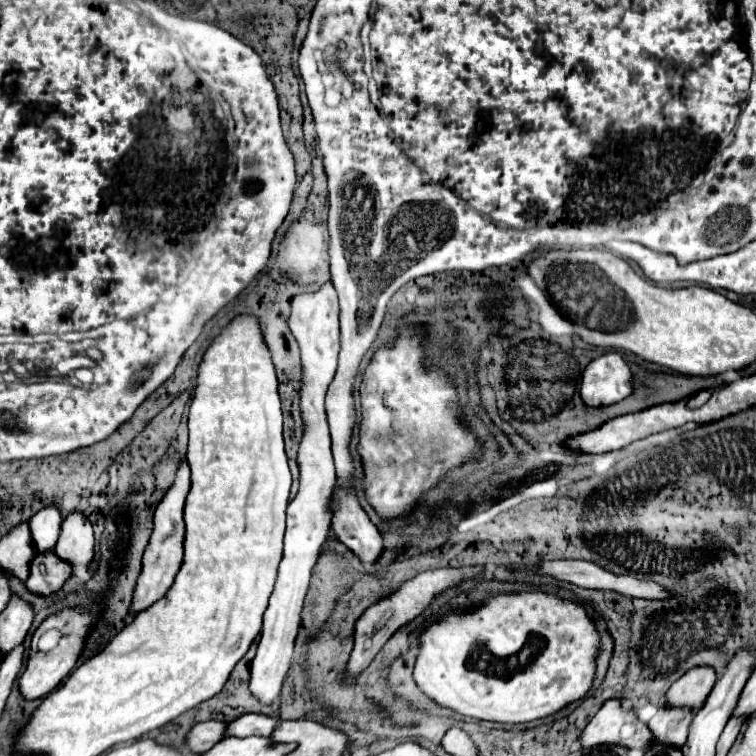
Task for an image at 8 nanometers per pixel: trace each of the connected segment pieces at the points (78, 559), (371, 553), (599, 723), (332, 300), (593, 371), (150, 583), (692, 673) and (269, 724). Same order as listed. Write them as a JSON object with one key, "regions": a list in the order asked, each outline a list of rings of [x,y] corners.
{"regions":[[[[81,511],[69,513],[61,523],[55,553],[71,563],[89,563],[93,557],[93,527]]],[[[339,493],[339,505],[333,515],[333,529],[363,563],[375,563],[385,551],[383,537],[371,525],[367,513],[359,507],[353,493]]],[[[609,699],[581,733],[581,745],[591,749],[615,743],[629,749],[645,749],[651,735],[651,729],[639,721],[633,709],[623,709],[621,699]]],[[[331,281],[323,283],[321,289],[317,289],[315,293],[303,293],[291,299],[291,317],[289,317],[289,329],[291,333],[297,337],[299,347],[301,347],[301,365],[303,365],[303,387],[301,387],[301,411],[303,411],[303,421],[305,421],[305,433],[303,433],[303,441],[299,447],[299,455],[297,455],[297,463],[299,463],[299,471],[301,471],[301,487],[297,497],[289,503],[287,507],[287,533],[285,533],[285,551],[283,551],[283,559],[279,565],[279,573],[277,573],[277,581],[275,581],[275,589],[271,593],[269,599],[269,607],[263,615],[263,629],[261,629],[261,639],[259,639],[259,647],[257,647],[257,655],[253,659],[251,665],[251,693],[255,697],[259,697],[263,703],[273,703],[279,697],[283,679],[291,667],[291,659],[293,659],[293,643],[301,625],[301,611],[303,611],[303,601],[309,589],[309,579],[311,579],[311,571],[313,565],[317,563],[319,557],[319,545],[325,541],[327,537],[327,529],[325,527],[325,535],[323,533],[323,521],[331,523],[331,511],[327,509],[327,499],[331,495],[331,487],[335,481],[335,467],[333,467],[333,455],[331,455],[331,437],[329,437],[329,427],[327,427],[327,415],[325,415],[325,393],[329,383],[335,377],[337,371],[337,355],[339,355],[339,303],[337,303],[337,293]]],[[[619,353],[593,359],[581,379],[581,397],[587,405],[613,405],[631,393],[631,371]]],[[[181,461],[175,473],[175,481],[171,483],[171,487],[165,491],[165,495],[161,497],[159,505],[155,507],[155,517],[153,517],[153,533],[149,539],[149,545],[145,549],[143,555],[143,569],[141,575],[137,579],[137,587],[135,587],[135,597],[133,597],[133,613],[153,605],[157,599],[161,599],[167,589],[173,585],[173,579],[181,567],[181,559],[183,559],[183,541],[185,541],[185,521],[183,521],[183,505],[185,505],[185,497],[189,491],[189,465],[187,461]]],[[[707,665],[693,667],[671,685],[671,689],[665,695],[665,703],[673,707],[699,709],[699,705],[703,705],[703,701],[707,699],[707,693],[711,693],[715,681],[717,673],[713,667]]],[[[251,713],[251,715],[241,715],[235,721],[227,725],[227,735],[231,737],[251,737],[251,735],[263,735],[271,737],[275,731],[275,725],[279,725],[279,717],[269,717],[261,713]]]]}

